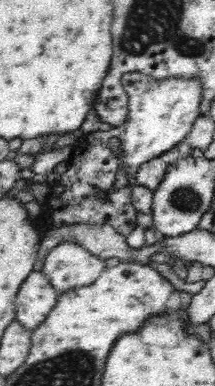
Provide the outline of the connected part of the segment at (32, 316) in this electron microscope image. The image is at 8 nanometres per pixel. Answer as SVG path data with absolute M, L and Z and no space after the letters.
M35 270L27 276L18 290L17 317L27 328L39 325L58 303L60 292L51 282L45 270Z

